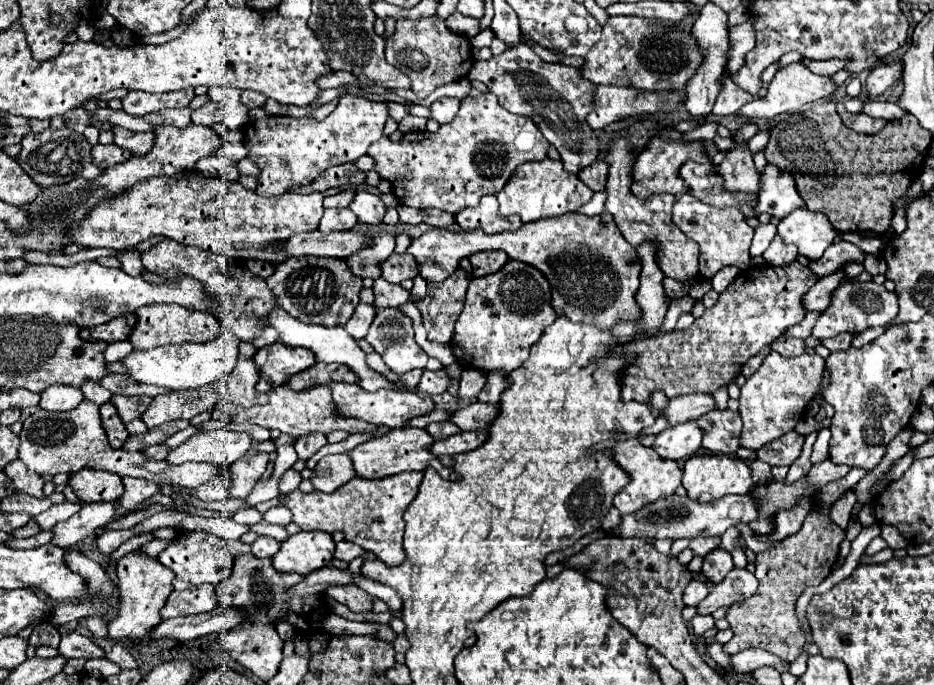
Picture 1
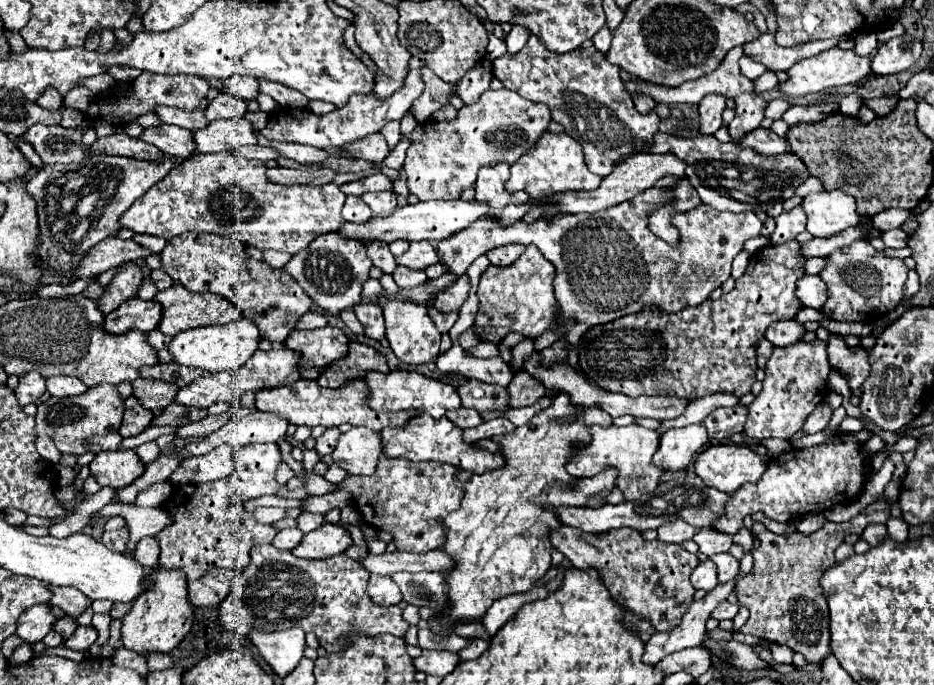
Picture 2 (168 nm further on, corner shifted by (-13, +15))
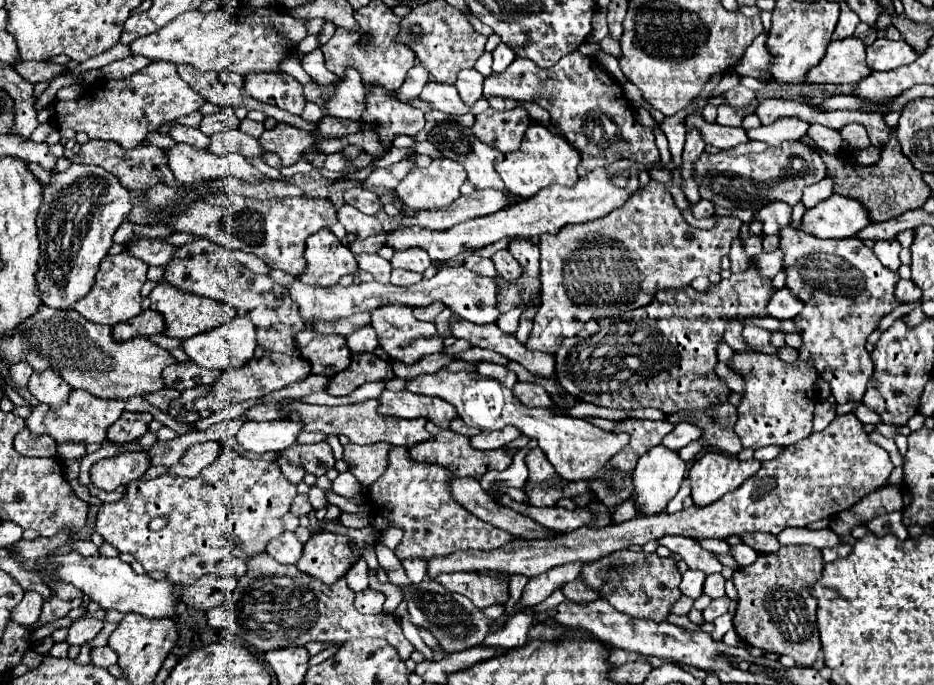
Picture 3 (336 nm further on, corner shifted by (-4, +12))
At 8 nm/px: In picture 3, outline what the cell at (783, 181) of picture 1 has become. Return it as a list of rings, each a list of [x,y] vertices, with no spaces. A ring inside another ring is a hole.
[[[697,110],[695,114],[691,114],[687,118],[687,128],[699,128],[701,136],[707,144],[719,148],[719,150],[727,150],[727,148],[735,148],[739,144],[747,144],[749,136],[743,128],[731,128],[731,126],[721,126],[721,124],[709,124],[701,118],[701,112]]]

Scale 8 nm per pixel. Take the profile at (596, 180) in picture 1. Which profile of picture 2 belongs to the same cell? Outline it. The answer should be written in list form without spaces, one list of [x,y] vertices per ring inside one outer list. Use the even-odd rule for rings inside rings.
[[[656,133],[654,145],[646,149],[648,153],[674,153],[688,167],[698,167],[698,181],[690,185],[698,191],[700,199],[718,211],[768,211],[776,203],[790,199],[806,179],[808,169],[802,159],[792,153],[762,155],[756,149],[740,147],[738,143],[720,143],[716,137],[676,137],[668,133]]]

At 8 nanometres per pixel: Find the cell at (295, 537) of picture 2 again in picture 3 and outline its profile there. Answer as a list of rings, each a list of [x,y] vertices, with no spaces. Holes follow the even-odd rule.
[[[285,532],[267,544],[267,554],[271,554],[281,564],[295,564],[301,558],[303,544],[293,532]]]

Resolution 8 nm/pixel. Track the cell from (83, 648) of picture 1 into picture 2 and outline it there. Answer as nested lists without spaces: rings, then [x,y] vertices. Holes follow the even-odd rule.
[[[48,585],[48,589],[52,591],[52,599],[50,605],[60,607],[64,613],[68,613],[70,617],[78,617],[82,611],[86,611],[86,607],[92,603],[82,591],[72,589],[72,587],[54,587]]]

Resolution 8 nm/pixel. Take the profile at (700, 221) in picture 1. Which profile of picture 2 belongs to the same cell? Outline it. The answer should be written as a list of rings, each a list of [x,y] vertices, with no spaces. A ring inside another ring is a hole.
[[[664,176],[638,197],[604,209],[602,213],[576,213],[554,217],[554,221],[534,223],[516,221],[510,229],[502,229],[500,225],[494,225],[494,221],[482,217],[466,231],[438,243],[440,263],[448,271],[464,275],[468,265],[490,249],[508,243],[534,243],[556,267],[554,295],[558,307],[556,323],[536,339],[536,351],[542,351],[556,341],[564,341],[564,347],[574,347],[586,329],[638,313],[650,303],[658,303],[666,313],[676,313],[688,305],[700,305],[730,277],[732,259],[742,251],[744,241],[760,235],[762,221],[752,211],[730,213],[700,205],[700,209],[678,211],[672,217],[672,225],[680,233],[678,245],[672,247],[670,243],[658,241],[648,229],[648,217],[672,203],[671,190],[684,177]],[[568,319],[576,319],[576,325],[572,329],[560,329]]]

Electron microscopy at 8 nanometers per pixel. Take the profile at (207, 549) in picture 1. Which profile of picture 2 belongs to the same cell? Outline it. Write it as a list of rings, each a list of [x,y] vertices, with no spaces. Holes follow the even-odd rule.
[[[244,445],[234,451],[232,475],[212,483],[178,487],[168,505],[164,505],[174,521],[156,535],[160,545],[160,567],[180,569],[188,581],[196,581],[216,567],[236,571],[246,569],[250,563],[250,549],[254,545],[272,543],[278,529],[256,523],[252,513],[244,509],[244,503],[262,495],[274,495],[280,489],[276,481],[280,463],[282,457],[278,445]]]

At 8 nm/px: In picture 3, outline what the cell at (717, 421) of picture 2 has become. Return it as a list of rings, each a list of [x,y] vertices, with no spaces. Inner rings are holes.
[[[683,420],[681,424],[675,426],[675,430],[671,434],[667,434],[663,438],[661,444],[667,446],[667,448],[671,448],[671,450],[681,450],[683,446],[687,446],[691,440],[695,440],[699,436],[701,436],[701,430],[695,424],[689,424],[689,422]]]

